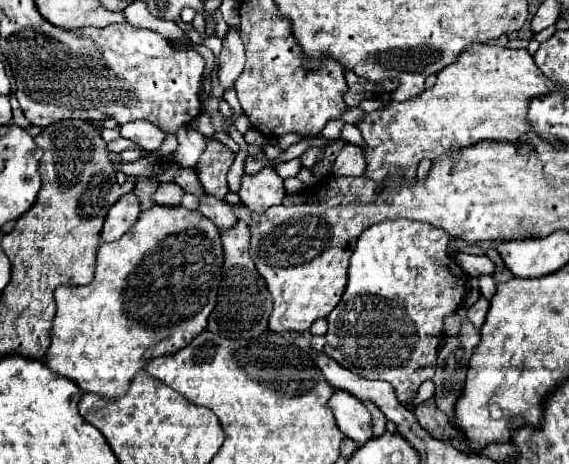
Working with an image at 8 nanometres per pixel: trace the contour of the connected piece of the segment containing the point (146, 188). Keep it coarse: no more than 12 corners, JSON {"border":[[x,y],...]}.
{"border":[[139,178],[133,194],[141,210],[155,206],[157,178]]}

